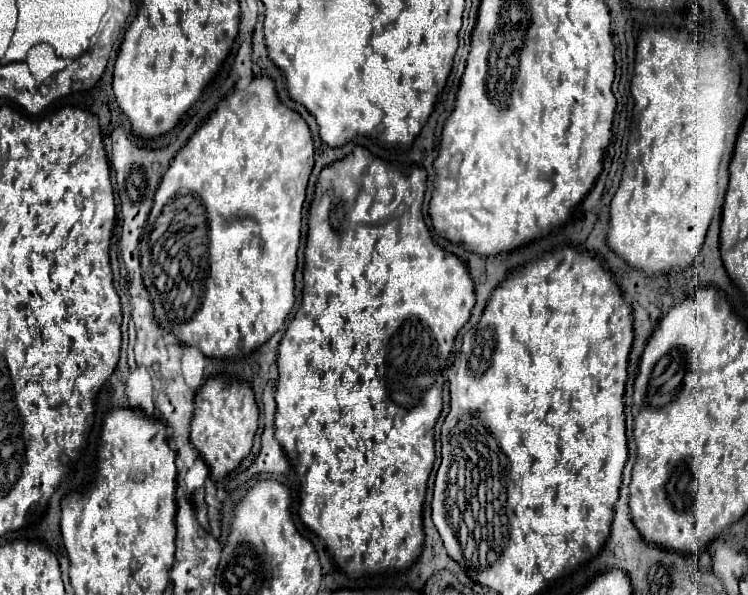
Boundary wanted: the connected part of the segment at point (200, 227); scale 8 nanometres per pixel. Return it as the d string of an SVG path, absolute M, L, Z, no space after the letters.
M254 77L246 89L232 89L224 95L208 119L196 129L188 143L178 151L168 171L162 175L162 183L154 197L154 207L142 235L142 273L148 293L154 303L154 313L162 329L176 335L180 343L198 347L206 357L242 357L268 341L286 321L294 307L294 273L298 265L300 229L302 229L302 205L306 197L306 183L314 167L312 135L304 119L288 109L276 95L274 81L270 77Z

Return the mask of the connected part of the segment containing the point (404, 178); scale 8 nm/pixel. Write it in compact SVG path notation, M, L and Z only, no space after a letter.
M354 147L354 151L350 155L346 155L344 159L340 161L334 161L330 165L326 165L320 173L320 179L316 183L316 195L314 195L314 201L310 205L310 213L312 213L312 219L308 219L308 245L306 245L306 253L304 253L304 263L306 263L306 269L304 269L304 297L302 297L302 307L300 311L296 313L294 321L288 325L282 341L278 346L277 355L277 369L278 369L278 385L276 385L276 433L278 435L278 441L282 443L286 455L292 459L292 465L300 477L300 483L302 483L302 503L300 503L300 519L304 521L306 527L310 527L312 531L316 531L328 545L330 553L334 555L334 561L336 565L346 571L348 575L352 577L360 577L364 573L370 573L370 571L384 571L384 569L406 569L410 567L416 557L420 555L420 549L422 549L422 543L424 543L424 531L422 531L422 503L424 503L424 493L426 493L426 481L428 481L428 475L432 471L432 465L434 465L434 425L442 413L442 385L444 385L444 377L442 377L442 371L446 369L446 361L452 353L452 345L454 345L454 337L456 333L466 325L466 321L470 319L470 313L472 313L472 307L476 303L474 299L474 281L470 279L470 271L466 267L466 263L458 257L458 255L452 255L448 251L444 251L442 247L438 247L428 231L428 225L422 217L422 201L424 201L424 193L426 193L426 171L422 167L412 167L408 173L401 171L399 166L395 164L382 161L366 147Z

